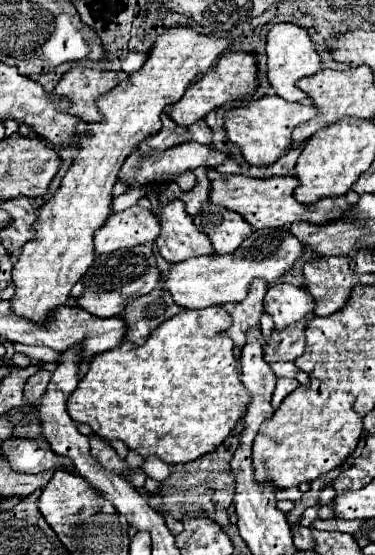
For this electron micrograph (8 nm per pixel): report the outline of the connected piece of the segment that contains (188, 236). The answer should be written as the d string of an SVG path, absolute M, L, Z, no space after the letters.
M172 200L160 204L162 232L156 238L156 246L166 262L184 262L194 256L214 256L208 236L198 232L192 216L184 210L184 202Z

